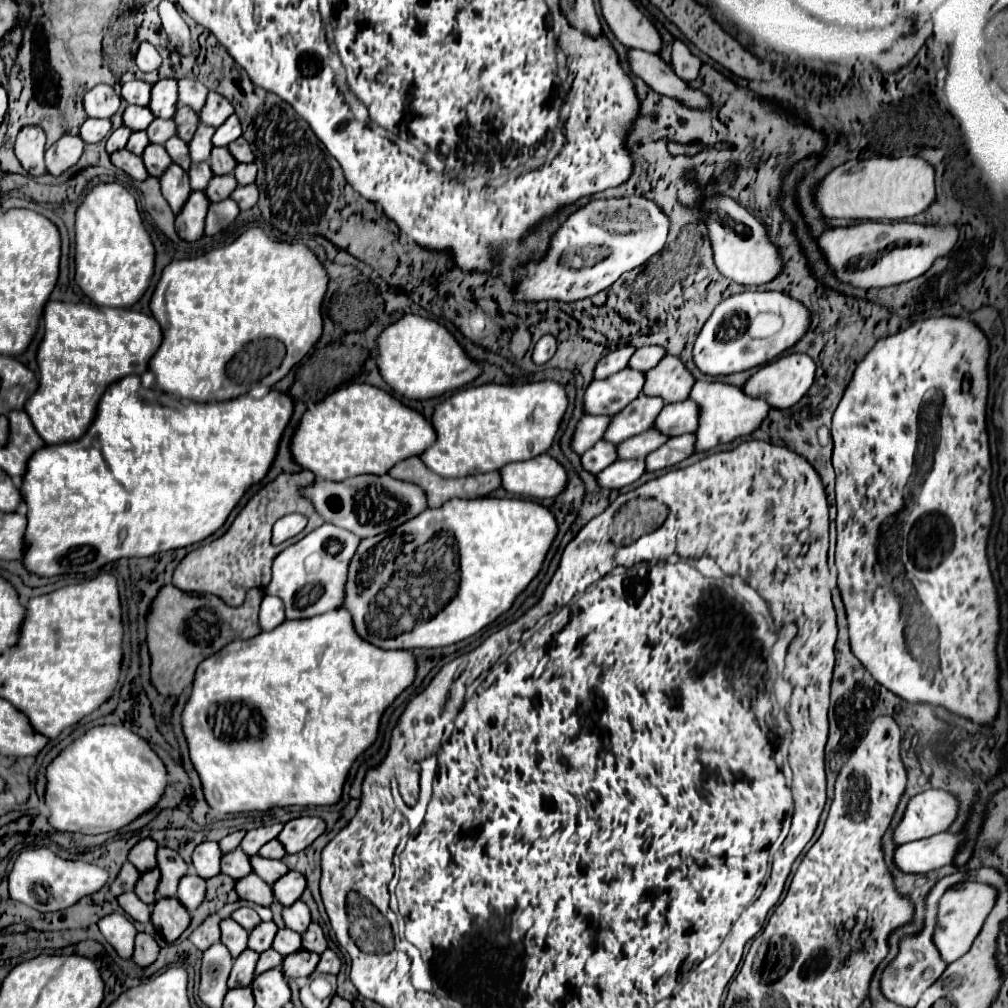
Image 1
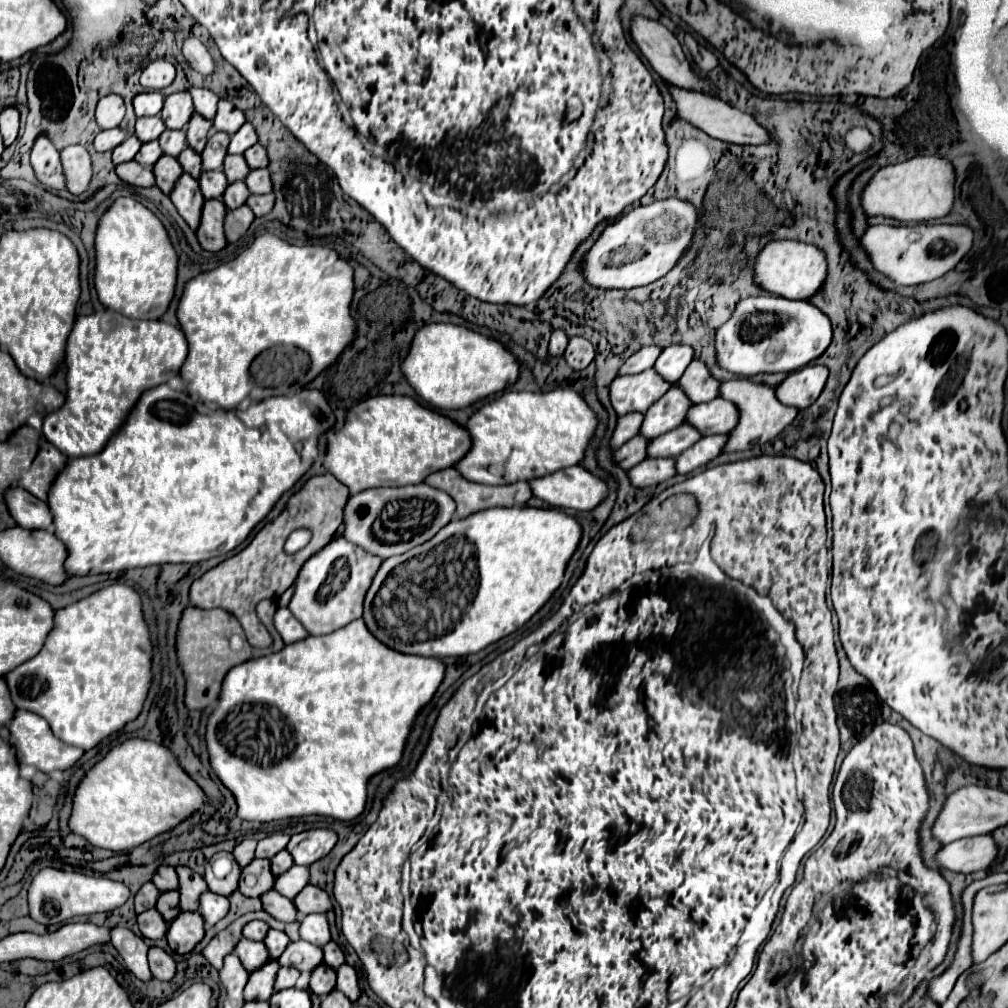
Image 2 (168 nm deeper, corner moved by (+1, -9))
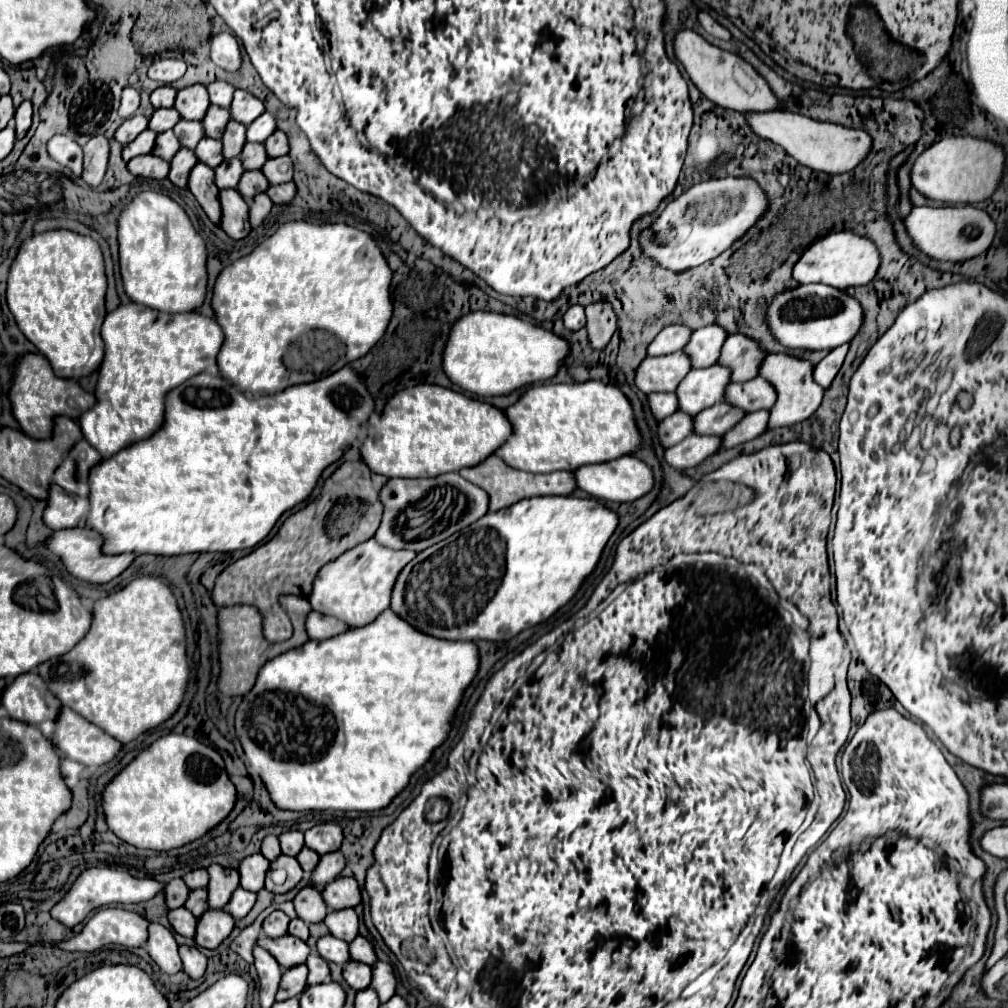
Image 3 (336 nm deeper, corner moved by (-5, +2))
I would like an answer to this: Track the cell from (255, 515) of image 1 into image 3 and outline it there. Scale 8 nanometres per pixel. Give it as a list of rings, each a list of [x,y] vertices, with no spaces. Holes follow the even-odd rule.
[[[344,462],[336,468],[336,472],[322,484],[322,492],[318,498],[308,502],[302,510],[290,514],[272,540],[254,548],[244,558],[232,562],[214,582],[212,602],[216,606],[234,606],[234,604],[250,604],[256,606],[262,614],[262,632],[266,640],[280,642],[292,636],[292,624],[286,612],[278,604],[278,594],[310,594],[312,580],[322,564],[330,562],[344,550],[356,546],[362,540],[374,536],[380,516],[382,504],[378,500],[378,492],[386,482],[386,476],[374,474],[366,468],[364,462]],[[338,502],[338,514],[332,516],[332,510]],[[330,516],[330,520],[328,520]]]

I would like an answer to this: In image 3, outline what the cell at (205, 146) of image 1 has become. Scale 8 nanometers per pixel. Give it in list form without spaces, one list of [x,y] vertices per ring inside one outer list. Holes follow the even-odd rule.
[[[230,120],[226,124],[226,132],[222,134],[222,156],[226,160],[230,160],[230,158],[240,154],[242,146],[246,144],[246,136],[244,134],[246,134],[246,126],[244,124],[240,124],[236,120]]]

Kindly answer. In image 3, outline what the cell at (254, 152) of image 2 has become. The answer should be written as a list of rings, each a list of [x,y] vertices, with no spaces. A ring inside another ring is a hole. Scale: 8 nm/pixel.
[[[276,130],[274,134],[270,134],[270,136],[266,138],[264,146],[266,146],[268,158],[276,158],[276,156],[288,154],[288,140],[286,140],[286,134],[284,134],[284,132],[278,132],[278,130]]]

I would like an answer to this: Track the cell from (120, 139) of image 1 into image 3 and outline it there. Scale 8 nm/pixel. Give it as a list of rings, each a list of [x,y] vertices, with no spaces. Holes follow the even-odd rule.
[[[152,130],[140,132],[130,144],[124,146],[124,150],[122,150],[124,162],[128,162],[130,158],[140,156],[140,154],[150,154],[152,152],[152,146],[154,146],[154,138],[156,138],[156,132],[152,132]]]

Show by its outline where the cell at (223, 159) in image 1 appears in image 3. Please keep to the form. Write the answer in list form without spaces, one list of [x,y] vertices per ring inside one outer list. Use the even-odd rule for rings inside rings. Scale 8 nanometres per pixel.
[[[246,144],[238,156],[242,160],[242,166],[244,170],[256,170],[256,168],[262,168],[264,162],[268,160],[266,158],[266,150],[262,144]]]

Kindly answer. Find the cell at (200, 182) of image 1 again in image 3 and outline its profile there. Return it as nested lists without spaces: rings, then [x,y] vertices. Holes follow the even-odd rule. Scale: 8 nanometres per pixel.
[[[232,158],[224,160],[218,168],[214,168],[214,172],[216,172],[216,186],[222,190],[222,188],[236,188],[244,168],[240,164],[240,158]]]

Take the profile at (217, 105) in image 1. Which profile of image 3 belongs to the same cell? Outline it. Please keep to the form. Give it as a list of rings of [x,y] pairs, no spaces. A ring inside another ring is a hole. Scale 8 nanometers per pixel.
[[[236,90],[234,92],[234,98],[232,98],[232,104],[230,104],[230,116],[242,124],[250,124],[254,122],[260,114],[264,112],[264,104],[252,96],[250,92],[246,90]]]

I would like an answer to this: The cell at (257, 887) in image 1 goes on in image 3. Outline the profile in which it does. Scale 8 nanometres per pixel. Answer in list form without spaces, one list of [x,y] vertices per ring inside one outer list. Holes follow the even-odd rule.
[[[304,886],[298,890],[298,894],[294,896],[294,910],[298,914],[300,920],[304,920],[306,924],[310,922],[322,922],[328,908],[320,896],[318,890],[314,890],[312,886]]]

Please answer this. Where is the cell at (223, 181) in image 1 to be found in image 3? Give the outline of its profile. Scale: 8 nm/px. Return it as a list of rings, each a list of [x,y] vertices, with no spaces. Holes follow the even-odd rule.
[[[250,170],[250,172],[244,172],[242,174],[242,180],[240,180],[240,184],[238,184],[238,192],[246,198],[246,200],[250,200],[250,198],[254,198],[254,194],[258,194],[258,192],[266,192],[268,190],[268,180],[264,178],[264,174],[260,172],[260,170]]]

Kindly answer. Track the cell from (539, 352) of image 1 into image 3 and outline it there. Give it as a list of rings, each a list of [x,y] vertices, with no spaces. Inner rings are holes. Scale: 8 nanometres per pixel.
[[[570,306],[564,314],[564,328],[570,332],[576,332],[580,328],[584,328],[586,324],[586,316],[584,316],[584,308],[582,306]]]

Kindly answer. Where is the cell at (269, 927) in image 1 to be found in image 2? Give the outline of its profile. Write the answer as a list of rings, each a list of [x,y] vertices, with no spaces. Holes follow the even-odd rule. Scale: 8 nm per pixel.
[[[270,929],[268,935],[266,935],[266,939],[264,939],[264,943],[266,943],[266,947],[270,947],[270,951],[272,951],[272,959],[278,959],[278,957],[284,953],[284,949],[288,947],[290,939],[288,939],[288,935],[286,935],[284,931]]]

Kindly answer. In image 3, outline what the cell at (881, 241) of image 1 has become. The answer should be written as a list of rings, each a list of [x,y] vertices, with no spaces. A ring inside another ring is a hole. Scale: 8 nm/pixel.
[[[974,206],[912,208],[910,214],[904,218],[904,226],[906,226],[906,232],[908,232],[912,244],[916,246],[916,250],[920,250],[924,256],[940,260],[940,262],[942,260],[960,262],[960,260],[968,260],[968,258],[982,254],[992,244],[992,238],[996,232],[996,226],[990,220],[990,216],[984,210],[974,208]]]

